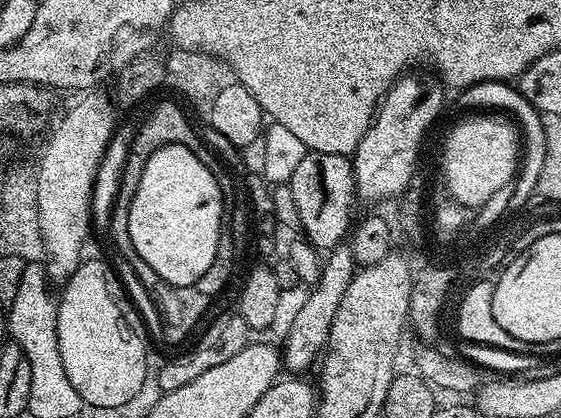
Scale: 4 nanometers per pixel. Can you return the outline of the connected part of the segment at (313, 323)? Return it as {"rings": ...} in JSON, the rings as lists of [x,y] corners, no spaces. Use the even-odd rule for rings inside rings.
{"rings":[[[348,243],[337,245],[323,258],[320,280],[309,292],[313,293],[297,307],[296,314],[293,315],[292,322],[288,325],[288,334],[284,337],[282,365],[289,374],[303,374],[303,369],[317,364],[318,358],[327,346],[330,327],[334,323],[334,314],[338,311],[338,303],[342,303],[342,295],[357,268],[356,260],[352,254],[352,246]]]}

